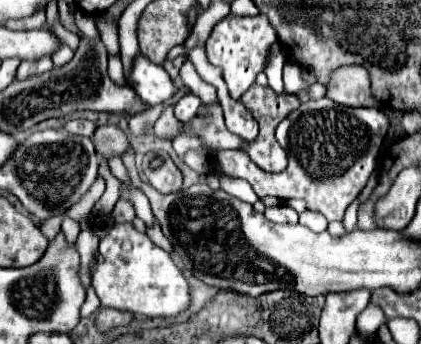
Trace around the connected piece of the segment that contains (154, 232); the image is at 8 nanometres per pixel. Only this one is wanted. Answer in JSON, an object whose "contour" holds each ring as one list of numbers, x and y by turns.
{"contour":[[156,221,152,227,146,227,146,235,148,235,158,247,162,247,162,249,168,251,168,253,172,253,172,245,170,245,170,241,164,237,164,233,162,233,158,221]]}

